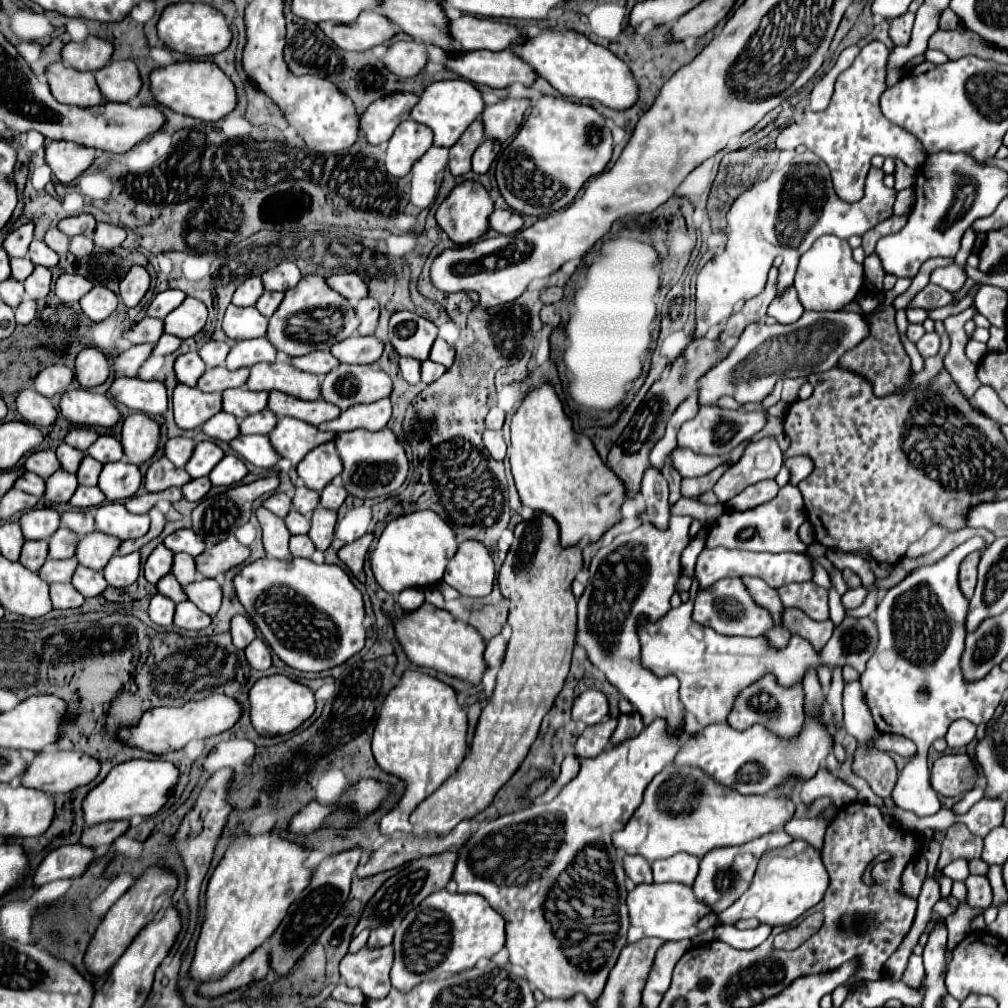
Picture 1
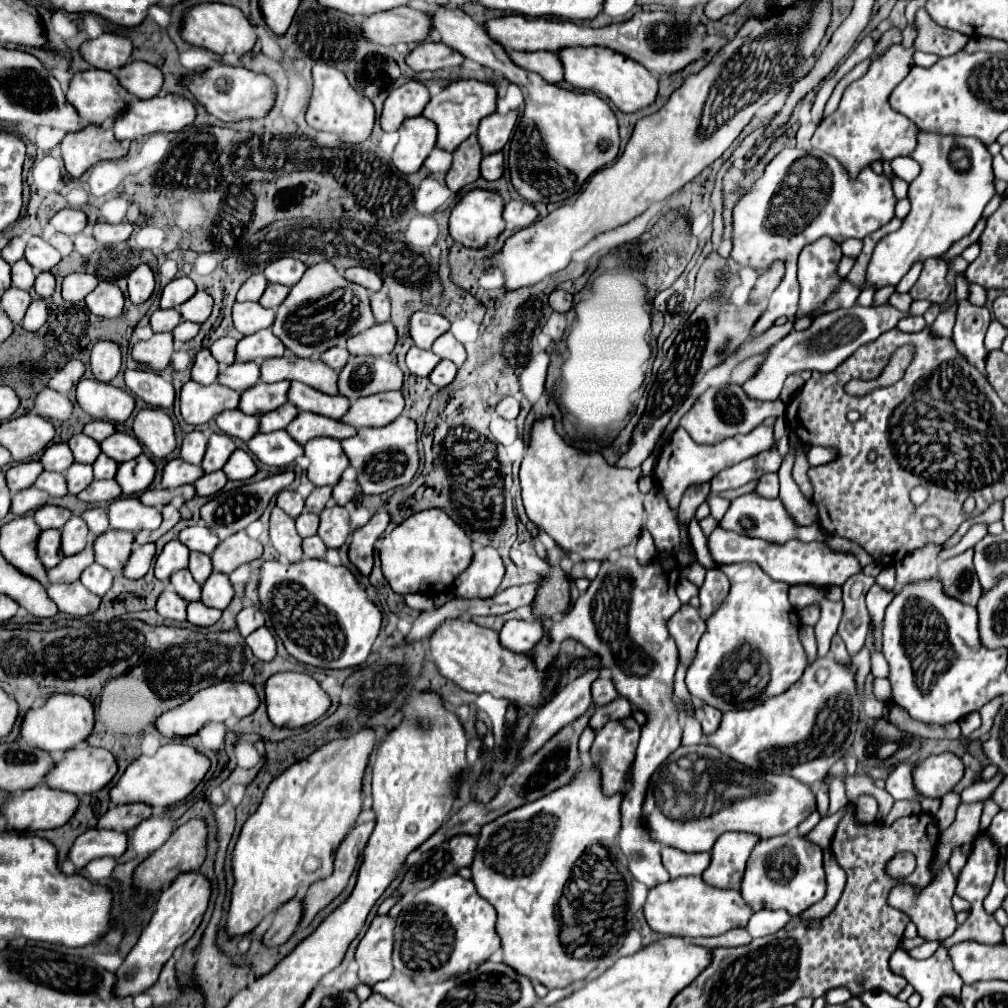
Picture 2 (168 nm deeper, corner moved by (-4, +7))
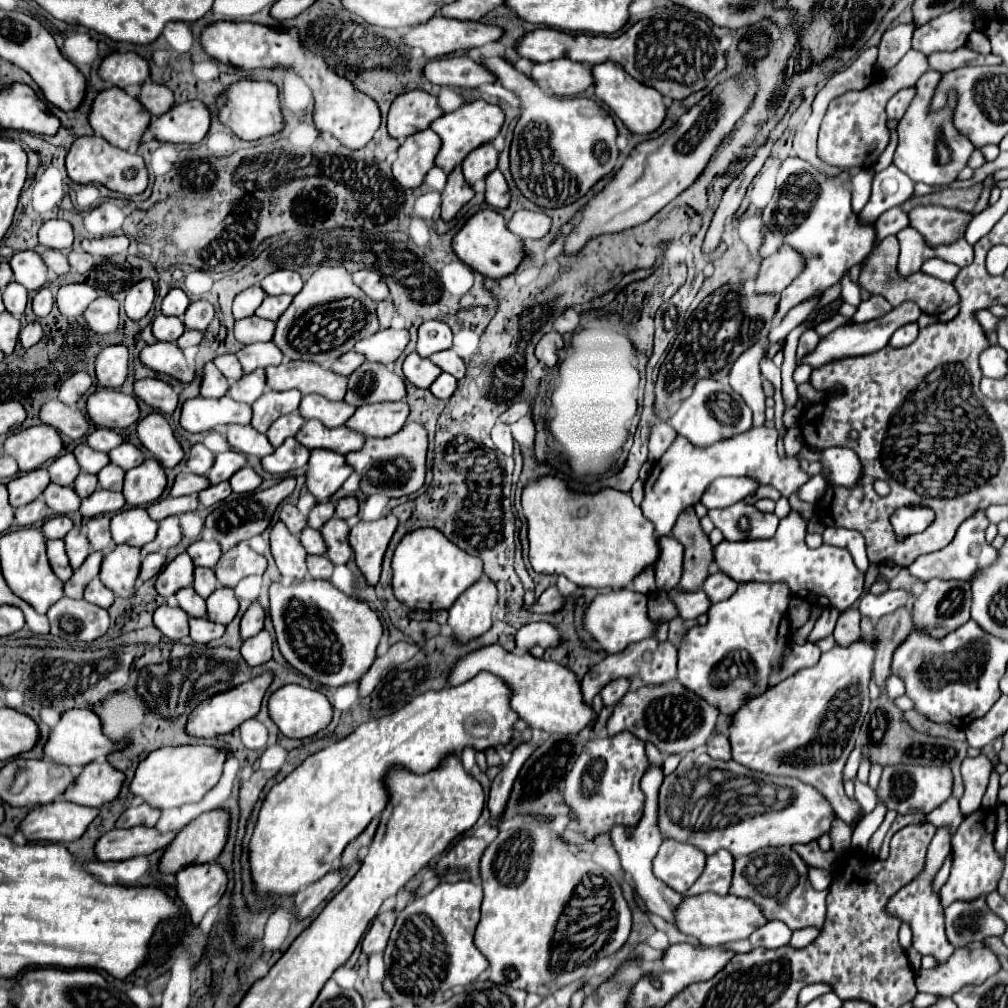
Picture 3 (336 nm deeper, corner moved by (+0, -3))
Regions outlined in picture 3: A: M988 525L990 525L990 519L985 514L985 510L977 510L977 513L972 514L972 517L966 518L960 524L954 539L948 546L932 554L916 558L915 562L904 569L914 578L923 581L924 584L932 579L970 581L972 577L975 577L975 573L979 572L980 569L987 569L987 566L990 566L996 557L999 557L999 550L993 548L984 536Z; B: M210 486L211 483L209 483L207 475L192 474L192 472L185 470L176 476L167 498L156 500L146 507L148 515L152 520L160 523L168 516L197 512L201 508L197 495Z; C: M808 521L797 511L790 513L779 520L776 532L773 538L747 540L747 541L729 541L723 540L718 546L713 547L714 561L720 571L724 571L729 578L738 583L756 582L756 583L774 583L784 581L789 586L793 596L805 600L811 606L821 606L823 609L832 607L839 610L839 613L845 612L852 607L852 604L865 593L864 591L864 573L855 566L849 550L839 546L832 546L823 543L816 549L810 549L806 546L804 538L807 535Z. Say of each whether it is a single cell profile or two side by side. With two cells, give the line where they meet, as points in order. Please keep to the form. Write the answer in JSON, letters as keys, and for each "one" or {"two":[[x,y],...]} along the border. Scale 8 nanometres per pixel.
{"A":"one","B":{"two":[[196,495],[192,493],[181,496],[169,496]]},"C":"one"}

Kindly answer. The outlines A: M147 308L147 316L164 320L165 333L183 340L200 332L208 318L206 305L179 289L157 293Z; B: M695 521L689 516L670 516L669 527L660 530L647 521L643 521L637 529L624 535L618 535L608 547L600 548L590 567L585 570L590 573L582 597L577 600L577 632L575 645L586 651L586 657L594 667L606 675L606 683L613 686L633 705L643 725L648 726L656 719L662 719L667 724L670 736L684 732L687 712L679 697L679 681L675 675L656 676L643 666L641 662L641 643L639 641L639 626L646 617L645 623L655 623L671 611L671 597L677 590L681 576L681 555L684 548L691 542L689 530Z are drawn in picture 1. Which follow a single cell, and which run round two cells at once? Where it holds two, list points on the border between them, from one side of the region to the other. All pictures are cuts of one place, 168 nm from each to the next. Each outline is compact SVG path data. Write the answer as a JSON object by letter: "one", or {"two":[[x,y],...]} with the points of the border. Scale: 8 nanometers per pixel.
{"A":{"two":[[187,296],[175,307],[164,319]]},"B":"one"}

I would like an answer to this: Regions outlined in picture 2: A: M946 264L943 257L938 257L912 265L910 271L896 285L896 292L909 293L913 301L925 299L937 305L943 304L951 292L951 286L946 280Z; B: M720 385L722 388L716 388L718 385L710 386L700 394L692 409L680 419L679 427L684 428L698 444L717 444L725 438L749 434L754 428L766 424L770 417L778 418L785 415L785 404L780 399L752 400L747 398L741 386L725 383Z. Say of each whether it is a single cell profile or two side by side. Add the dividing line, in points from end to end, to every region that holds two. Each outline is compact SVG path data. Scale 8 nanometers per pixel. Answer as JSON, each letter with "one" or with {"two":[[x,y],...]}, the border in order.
{"A":{"two":[[922,264],[920,273],[909,292]]},"B":"one"}

